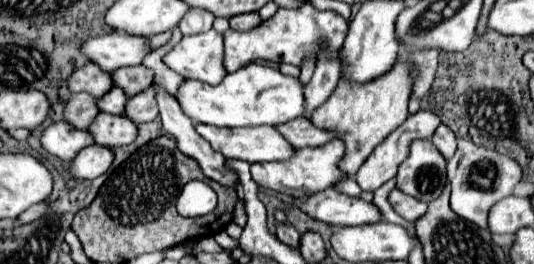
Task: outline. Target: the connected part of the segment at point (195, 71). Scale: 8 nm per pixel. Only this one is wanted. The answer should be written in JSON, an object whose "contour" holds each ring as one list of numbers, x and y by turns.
{"contour":[[208,30,194,36,182,36,182,40,162,60,182,78,218,84,226,76,222,56,222,36,216,30]]}

